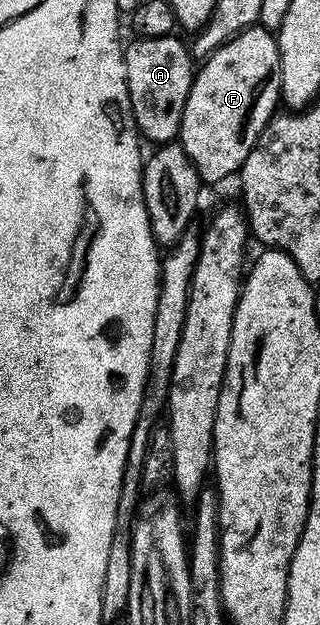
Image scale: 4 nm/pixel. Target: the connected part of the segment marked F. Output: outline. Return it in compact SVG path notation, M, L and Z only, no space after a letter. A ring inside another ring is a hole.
M255 23L201 62L184 107L180 143L192 159L199 178L222 181L241 170L244 159L260 139L264 127L275 116L282 95L282 68L278 38Z

